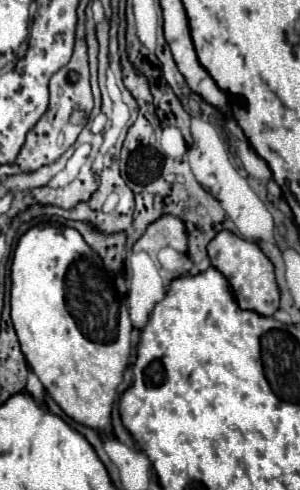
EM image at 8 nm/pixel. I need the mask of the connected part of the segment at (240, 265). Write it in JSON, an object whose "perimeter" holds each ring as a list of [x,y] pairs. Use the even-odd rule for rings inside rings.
{"perimeter":[[[219,231],[207,245],[207,253],[211,259],[211,265],[219,269],[233,289],[233,295],[241,309],[255,309],[263,315],[273,315],[279,309],[279,289],[275,283],[273,263],[265,257],[265,253],[259,249],[257,243],[245,241],[231,231]]]}

